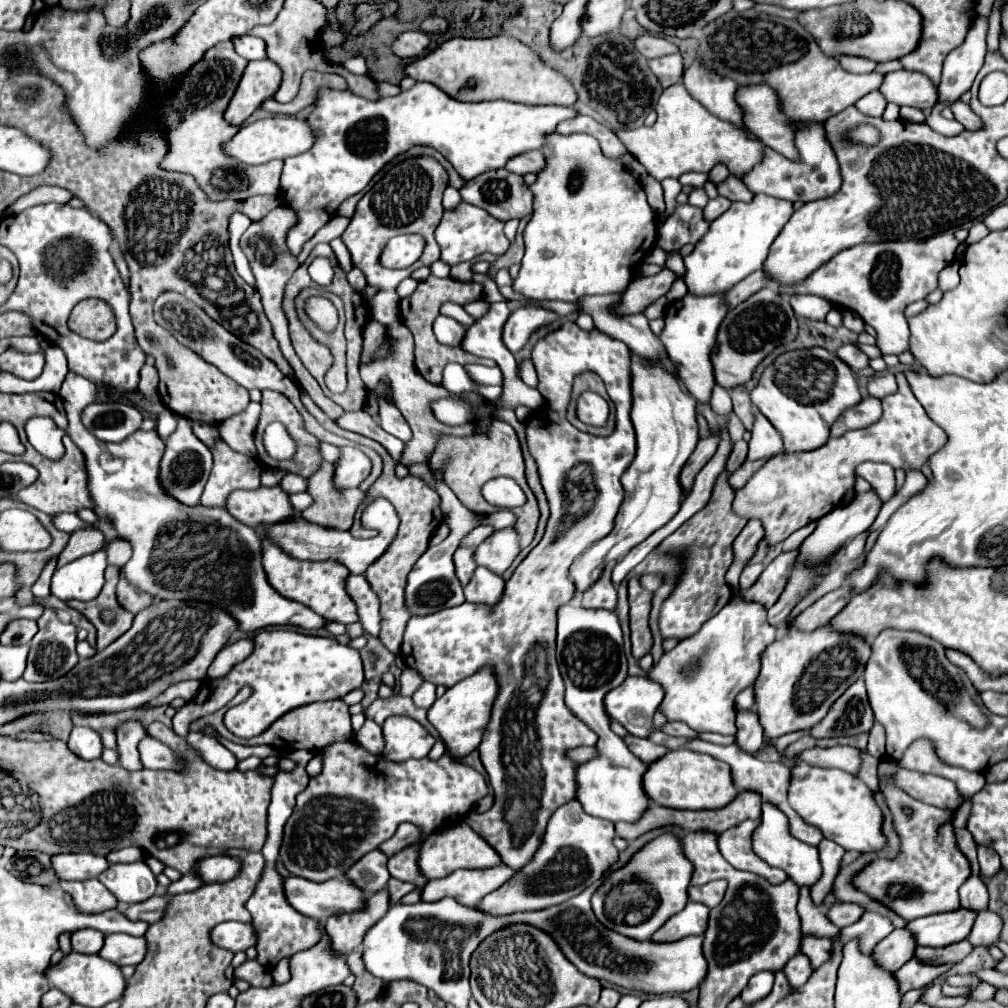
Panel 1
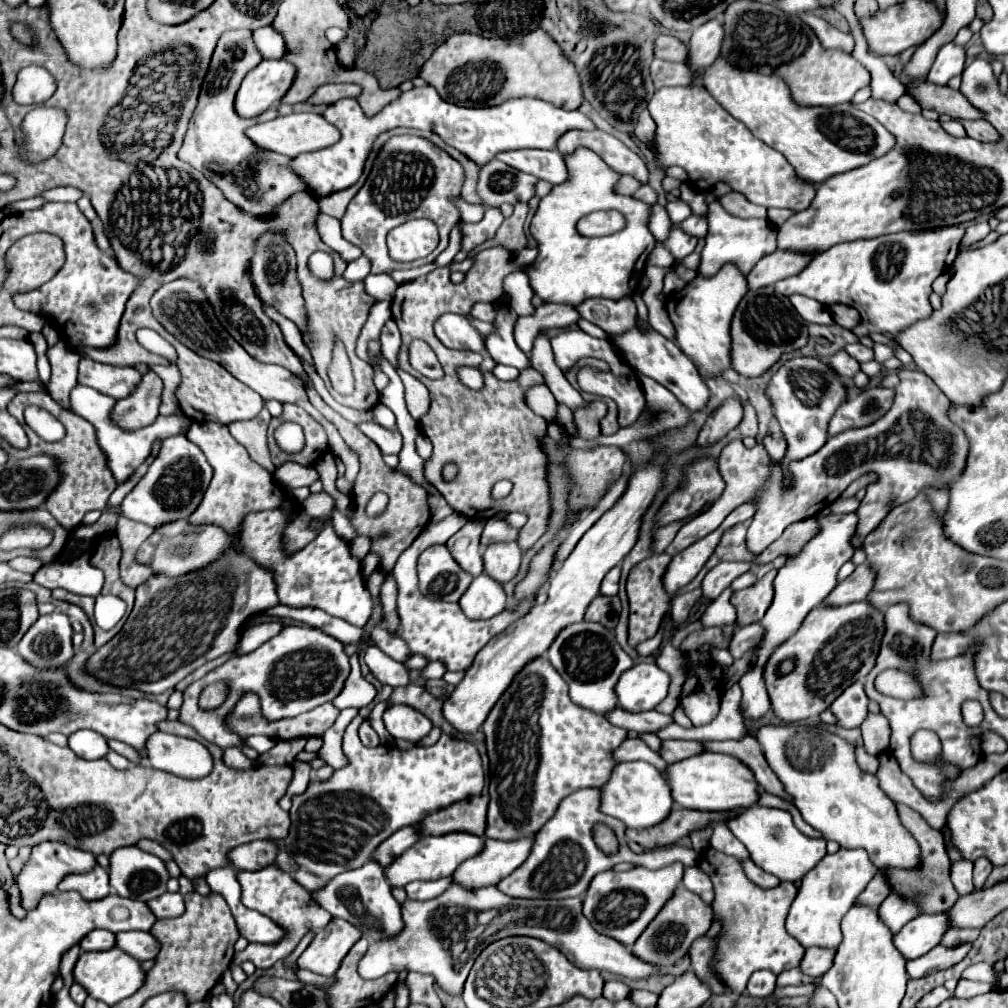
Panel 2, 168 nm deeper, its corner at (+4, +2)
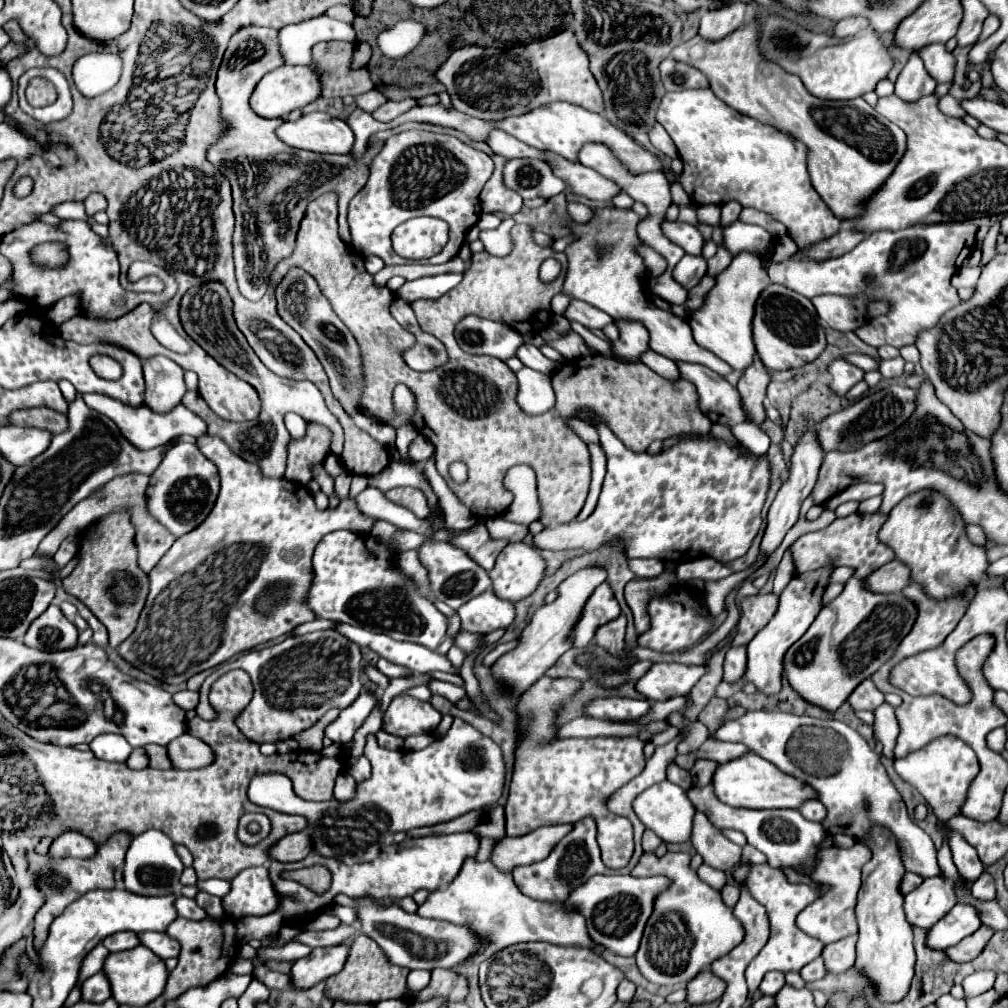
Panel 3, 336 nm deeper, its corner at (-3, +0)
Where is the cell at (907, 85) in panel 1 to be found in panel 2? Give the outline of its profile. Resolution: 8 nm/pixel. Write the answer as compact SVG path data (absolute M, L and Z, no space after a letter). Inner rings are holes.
M918 82L910 88L922 108L934 108L940 114L948 114L960 120L982 120L984 114L976 110L958 90L948 86L936 86L932 82Z

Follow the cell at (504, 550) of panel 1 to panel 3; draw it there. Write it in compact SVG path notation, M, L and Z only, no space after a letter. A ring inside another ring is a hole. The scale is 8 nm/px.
M525 542L507 544L489 572L493 592L509 602L527 598L545 576L545 560L535 546Z

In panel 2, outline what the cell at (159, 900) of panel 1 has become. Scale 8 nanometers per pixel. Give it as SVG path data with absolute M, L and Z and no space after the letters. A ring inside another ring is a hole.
M180 892L176 894L162 894L160 898L154 898L152 902L148 902L148 906L152 908L152 912L156 914L156 918L176 918L180 914L184 914L184 898Z

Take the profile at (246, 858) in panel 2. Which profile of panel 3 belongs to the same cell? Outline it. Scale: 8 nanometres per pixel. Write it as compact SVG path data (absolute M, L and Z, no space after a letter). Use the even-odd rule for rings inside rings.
M287 834L269 848L269 858L277 862L299 862L311 852L311 840L307 834Z

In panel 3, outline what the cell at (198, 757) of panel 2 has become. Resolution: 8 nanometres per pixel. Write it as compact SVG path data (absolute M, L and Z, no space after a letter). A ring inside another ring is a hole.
M183 734L171 740L171 744L167 746L167 754L173 768L179 768L179 770L207 768L215 760L215 752L211 750L211 746L207 746L203 740L191 734Z

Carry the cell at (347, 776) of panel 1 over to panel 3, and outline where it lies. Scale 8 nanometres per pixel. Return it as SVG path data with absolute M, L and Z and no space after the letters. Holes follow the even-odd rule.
M455 718L451 730L445 738L437 738L427 748L411 752L411 750L387 750L377 746L375 736L369 734L365 742L365 756L371 762L371 778L363 780L355 786L355 796L345 802L337 802L331 798L329 802L305 802L299 796L295 796L291 788L291 782L287 776L277 776L277 772L271 774L259 774L249 784L249 800L257 806L269 808L269 788L275 788L279 796L271 802L275 802L275 810L285 814L299 814L307 820L307 834L311 836L313 850L325 858L337 858L347 866L371 862L379 856L381 848L385 844L391 844L393 834L397 832L409 832L411 828L421 826L433 826L439 822L449 822L461 814L467 814L471 810L481 810L487 806L493 806L503 790L505 782L505 764L501 756L501 748L481 732L477 732L467 722Z

